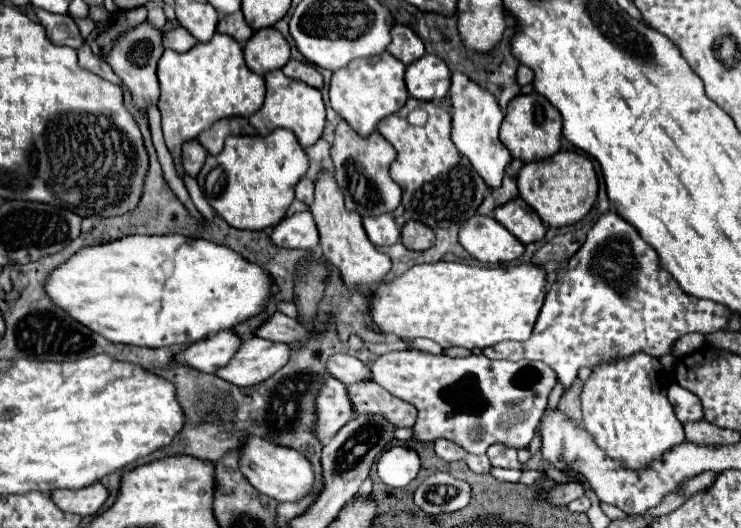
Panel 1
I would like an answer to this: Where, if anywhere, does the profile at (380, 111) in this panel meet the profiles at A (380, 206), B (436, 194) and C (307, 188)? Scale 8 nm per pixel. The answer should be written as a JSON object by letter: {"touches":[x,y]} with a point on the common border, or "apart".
{"A":{"touches":[354,129]},"B":{"touches":[392,114]},"C":"apart"}

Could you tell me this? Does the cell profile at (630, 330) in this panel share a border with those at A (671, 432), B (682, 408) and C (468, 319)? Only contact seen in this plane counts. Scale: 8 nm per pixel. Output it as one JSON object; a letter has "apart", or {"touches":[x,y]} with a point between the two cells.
{"A":{"touches":[626,358]},"B":"apart","C":{"touches":[532,328]}}

